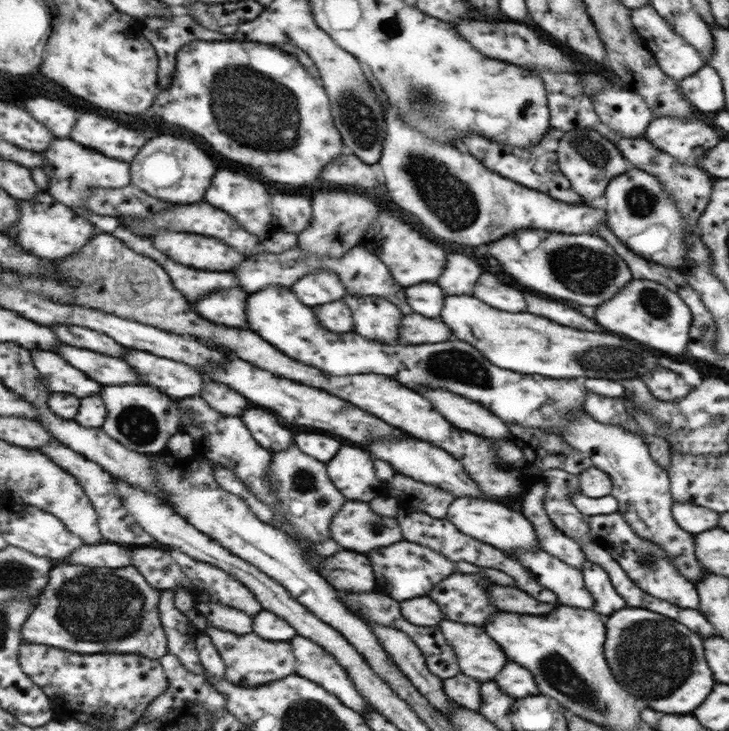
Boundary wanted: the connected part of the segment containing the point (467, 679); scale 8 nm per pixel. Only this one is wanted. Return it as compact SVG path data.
M461 672L444 680L444 692L448 694L450 700L460 706L478 711L482 704L481 683L478 679Z

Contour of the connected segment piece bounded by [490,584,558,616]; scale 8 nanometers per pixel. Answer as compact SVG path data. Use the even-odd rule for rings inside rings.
M492 584L490 586L490 599L498 609L504 612L517 613L533 616L545 616L557 610L556 604L545 604L545 602L534 599L529 593L512 586Z

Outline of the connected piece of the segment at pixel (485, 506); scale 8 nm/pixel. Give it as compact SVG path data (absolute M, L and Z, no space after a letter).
M464 496L452 502L445 519L452 523L459 532L506 553L541 549L541 542L538 541L533 523L522 514L522 512L515 512L496 501Z

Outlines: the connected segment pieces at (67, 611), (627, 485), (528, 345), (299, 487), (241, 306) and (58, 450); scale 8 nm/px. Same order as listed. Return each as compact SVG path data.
M76 563L55 567L52 579L38 600L36 611L25 626L25 642L74 650L82 654L142 655L162 660L169 653L170 639L161 616L163 590L154 588L138 567L90 568Z
M584 408L576 413L576 419L568 423L560 435L572 448L592 458L593 467L609 473L613 480L611 496L617 498L621 517L632 527L633 532L663 548L684 577L692 582L702 582L705 576L697 560L696 536L685 532L673 517L674 502L669 491L669 477L666 469L653 459L645 437L621 425L597 421Z
M446 295L444 310L438 316L448 325L458 340L465 340L481 349L492 364L510 368L522 374L534 374L552 379L608 379L621 382L626 378L644 377L660 365L662 354L642 346L640 342L622 340L612 334L598 334L556 324L546 317L529 312L504 312L472 296Z
M296 445L282 452L271 452L273 460L269 481L275 488L274 494L279 496L283 516L305 540L311 543L331 540L330 522L348 502L348 498L333 484L332 478L329 477L328 464L302 452Z
M240 287L226 290L226 292L214 292L208 298L204 298L198 306L202 316L208 320L214 320L216 324L222 326L232 326L234 328L249 328L248 304L249 293Z
M56 438L48 446L40 448L40 450L48 453L56 463L75 474L80 480L80 483L85 487L87 494L93 501L94 507L98 510L100 528L106 542L122 542L122 545L146 544L150 546L150 542L156 540L156 537L150 535L150 532L147 532L140 524L140 521L130 513L119 492L119 487L117 486L118 479L113 476L113 473L107 472L106 468L102 467L102 464L98 464L98 461L90 460L90 457L83 455L81 452L76 452L72 447Z

